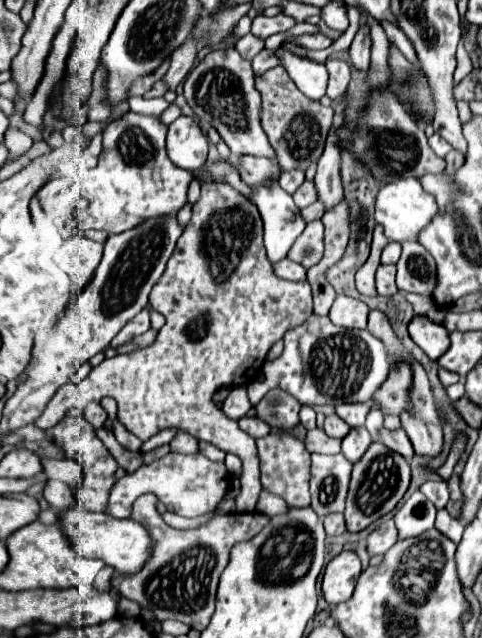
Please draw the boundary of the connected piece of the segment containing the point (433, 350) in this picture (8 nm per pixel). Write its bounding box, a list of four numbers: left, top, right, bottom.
[409,316,449,360]

